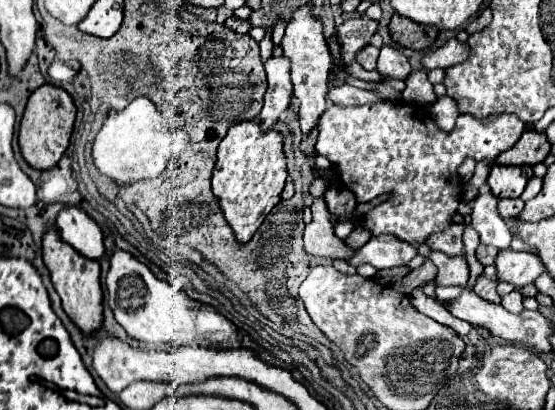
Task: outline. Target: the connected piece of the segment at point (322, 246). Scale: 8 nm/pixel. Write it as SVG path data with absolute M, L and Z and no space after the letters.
M315 198L311 204L313 222L305 226L303 248L311 256L329 256L329 258L349 258L355 250L347 248L343 240L333 234L333 224L329 222L329 210L323 198Z

